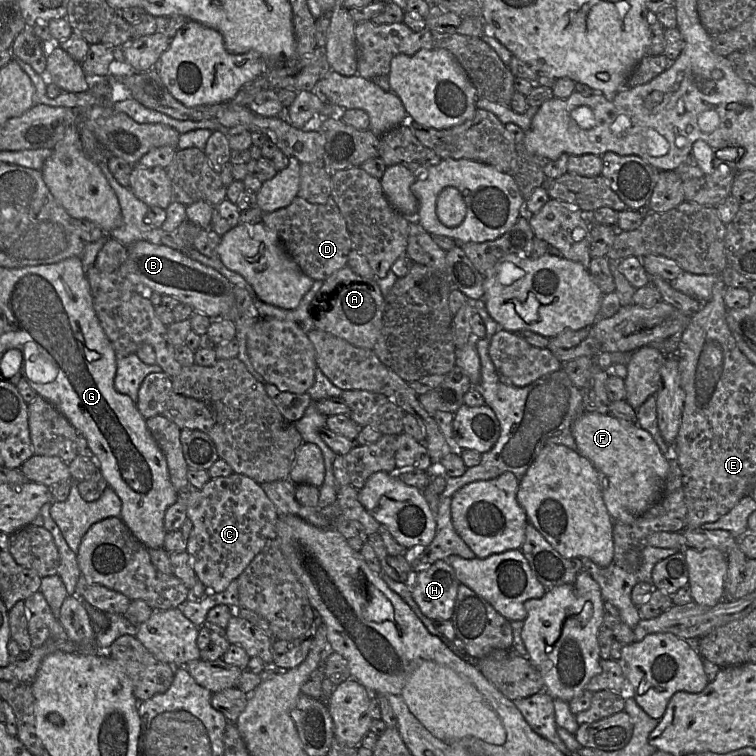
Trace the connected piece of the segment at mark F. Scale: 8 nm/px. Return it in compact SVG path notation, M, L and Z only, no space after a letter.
M585 411L575 420L572 434L577 451L587 458L598 472L603 500L614 522L630 523L660 500L669 472L669 461L648 431L634 422L620 420L610 414Z

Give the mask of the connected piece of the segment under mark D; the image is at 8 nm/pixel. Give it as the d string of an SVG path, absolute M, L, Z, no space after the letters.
M297 196L289 206L264 213L261 223L277 233L287 254L314 281L324 282L334 272L347 266L353 244L345 219L331 197L323 204L313 204Z

